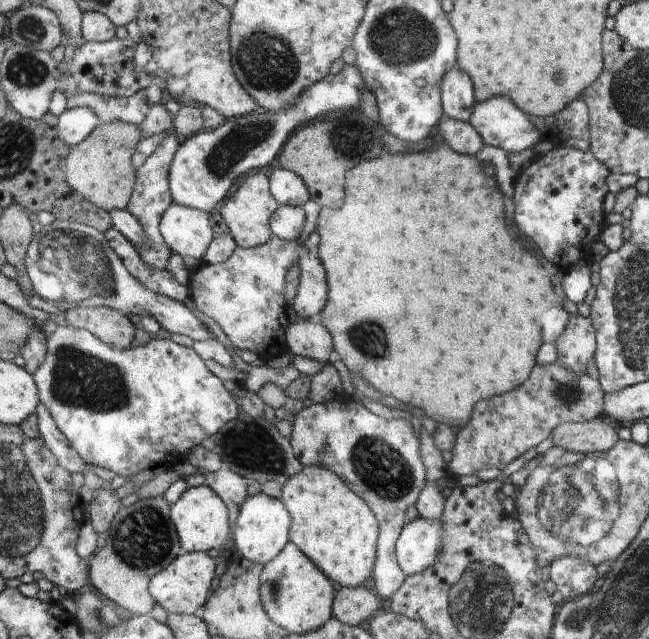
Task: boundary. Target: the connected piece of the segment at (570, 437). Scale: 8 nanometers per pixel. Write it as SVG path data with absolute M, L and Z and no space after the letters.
M592 419L583 423L565 422L551 434L557 447L573 453L606 453L618 441L615 428L602 421Z

